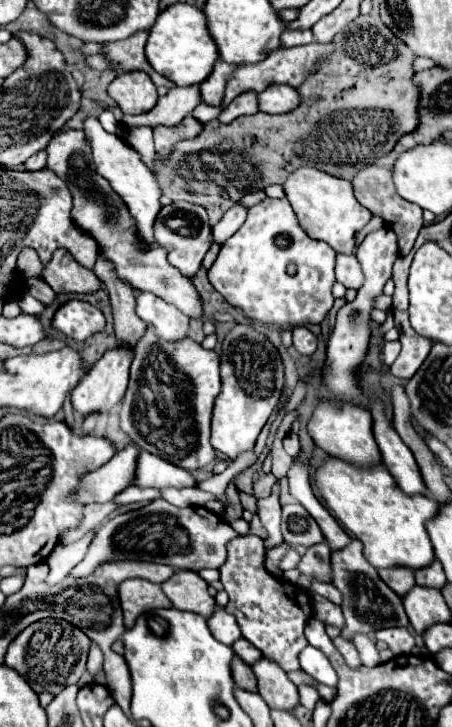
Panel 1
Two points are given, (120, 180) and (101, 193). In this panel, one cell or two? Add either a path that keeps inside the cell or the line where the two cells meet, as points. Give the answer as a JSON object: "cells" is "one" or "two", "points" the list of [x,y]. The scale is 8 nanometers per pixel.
{"cells":"two","points":[[87,137],[97,172],[110,182],[110,187],[121,197],[122,203],[126,204],[135,237]]}

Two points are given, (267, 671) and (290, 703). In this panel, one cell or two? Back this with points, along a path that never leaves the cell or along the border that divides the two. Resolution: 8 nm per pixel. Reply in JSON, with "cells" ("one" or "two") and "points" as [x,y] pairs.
{"cells":"one","points":[[292,699]]}

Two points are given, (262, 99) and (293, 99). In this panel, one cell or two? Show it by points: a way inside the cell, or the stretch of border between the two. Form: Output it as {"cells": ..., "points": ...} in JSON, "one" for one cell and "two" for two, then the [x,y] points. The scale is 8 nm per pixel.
{"cells":"one","points":[[278,98]]}

